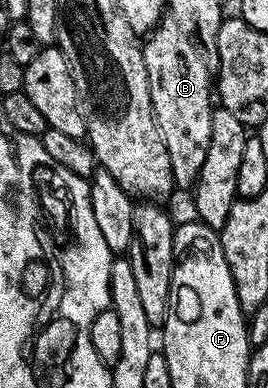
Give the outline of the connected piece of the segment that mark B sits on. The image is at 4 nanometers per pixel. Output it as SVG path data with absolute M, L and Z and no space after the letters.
M169 17L160 19L158 27L146 36L143 60L145 73L149 77L149 97L157 129L161 133L161 141L165 141L165 153L169 155L169 169L173 173L175 187L190 188L205 163L205 153L209 153L209 137L213 129L212 72L189 37L177 29L177 21Z

